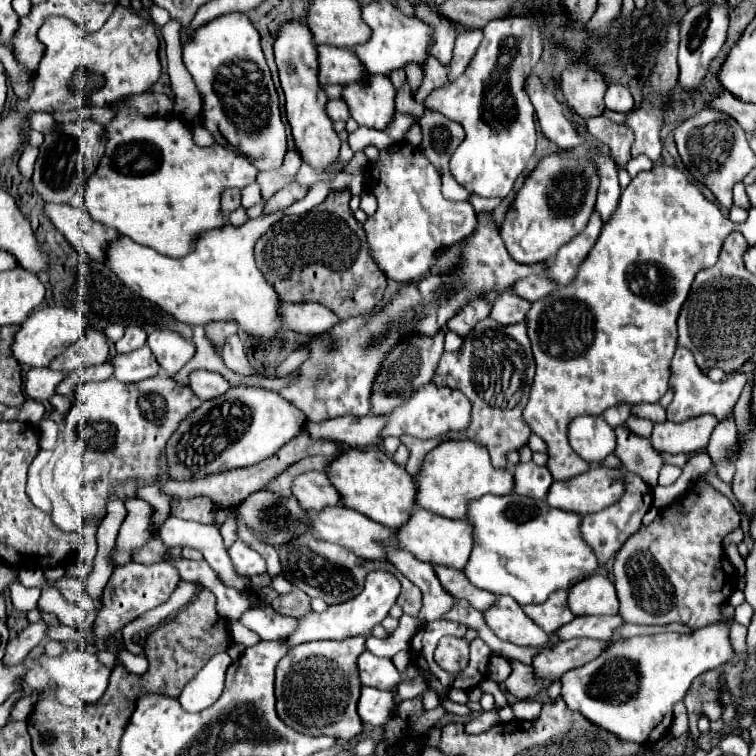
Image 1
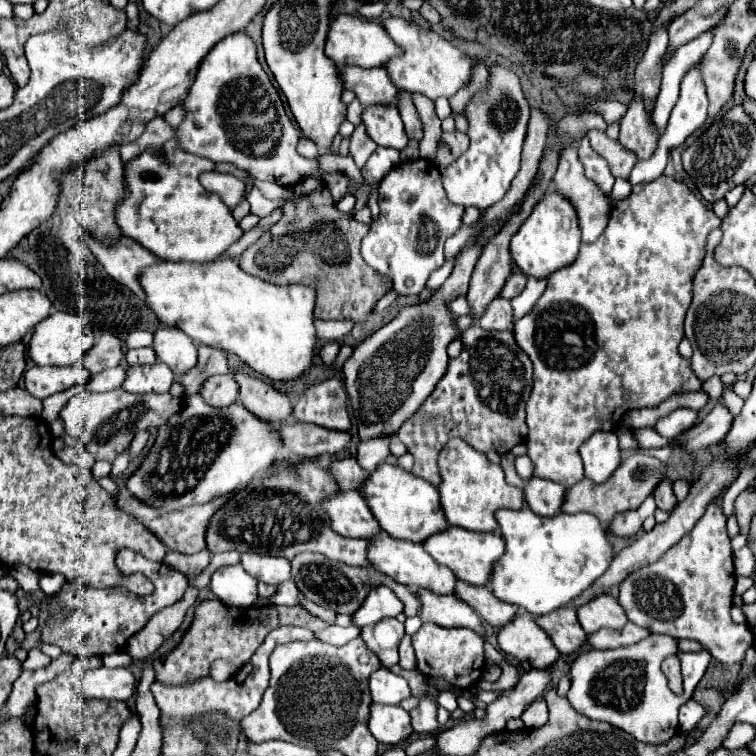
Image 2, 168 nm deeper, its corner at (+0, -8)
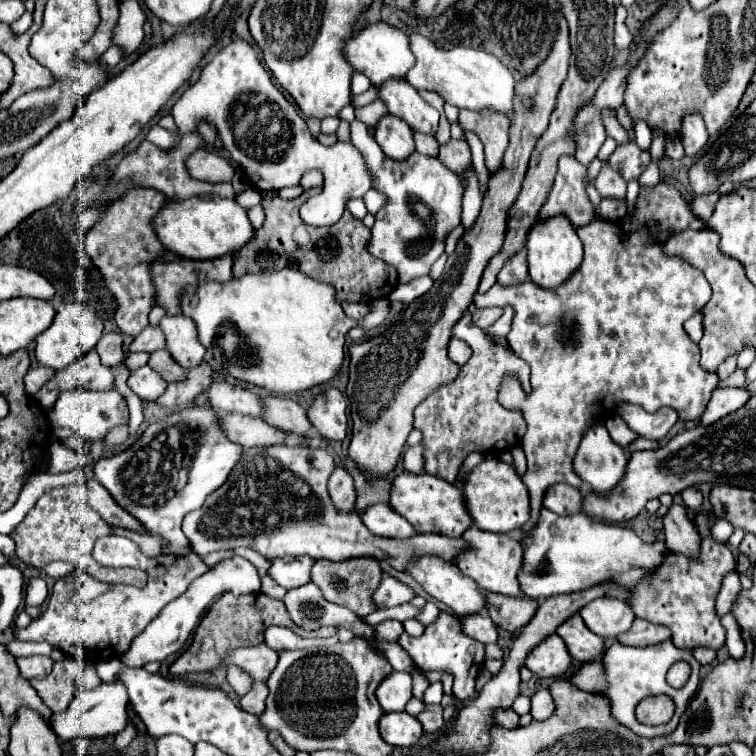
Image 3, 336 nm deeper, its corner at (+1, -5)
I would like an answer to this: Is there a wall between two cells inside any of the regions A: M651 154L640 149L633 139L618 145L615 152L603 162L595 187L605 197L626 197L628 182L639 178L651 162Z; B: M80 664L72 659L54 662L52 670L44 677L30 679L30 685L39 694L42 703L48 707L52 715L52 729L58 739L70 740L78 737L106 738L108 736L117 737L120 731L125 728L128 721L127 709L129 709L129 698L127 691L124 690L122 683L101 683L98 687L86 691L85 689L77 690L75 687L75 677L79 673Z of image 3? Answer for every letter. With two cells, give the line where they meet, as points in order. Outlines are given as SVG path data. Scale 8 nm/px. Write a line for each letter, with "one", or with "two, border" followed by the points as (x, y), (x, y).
A: two, border (608, 161), (618, 172), (627, 182)
B: two, border (78, 690), (66, 709), (61, 713), (54, 714)

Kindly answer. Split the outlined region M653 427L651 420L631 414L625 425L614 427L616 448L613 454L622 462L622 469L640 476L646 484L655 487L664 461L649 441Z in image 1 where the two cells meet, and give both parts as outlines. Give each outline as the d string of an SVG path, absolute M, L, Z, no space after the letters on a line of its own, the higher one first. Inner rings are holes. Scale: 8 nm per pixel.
M631 414L630 417L627 418L625 426L627 426L630 431L635 432L635 434L649 439L654 424L651 420L647 420L647 418Z
M625 425L614 427L616 448L613 454L622 462L622 469L640 476L649 486L657 485L663 456L656 452L649 439L632 432Z

